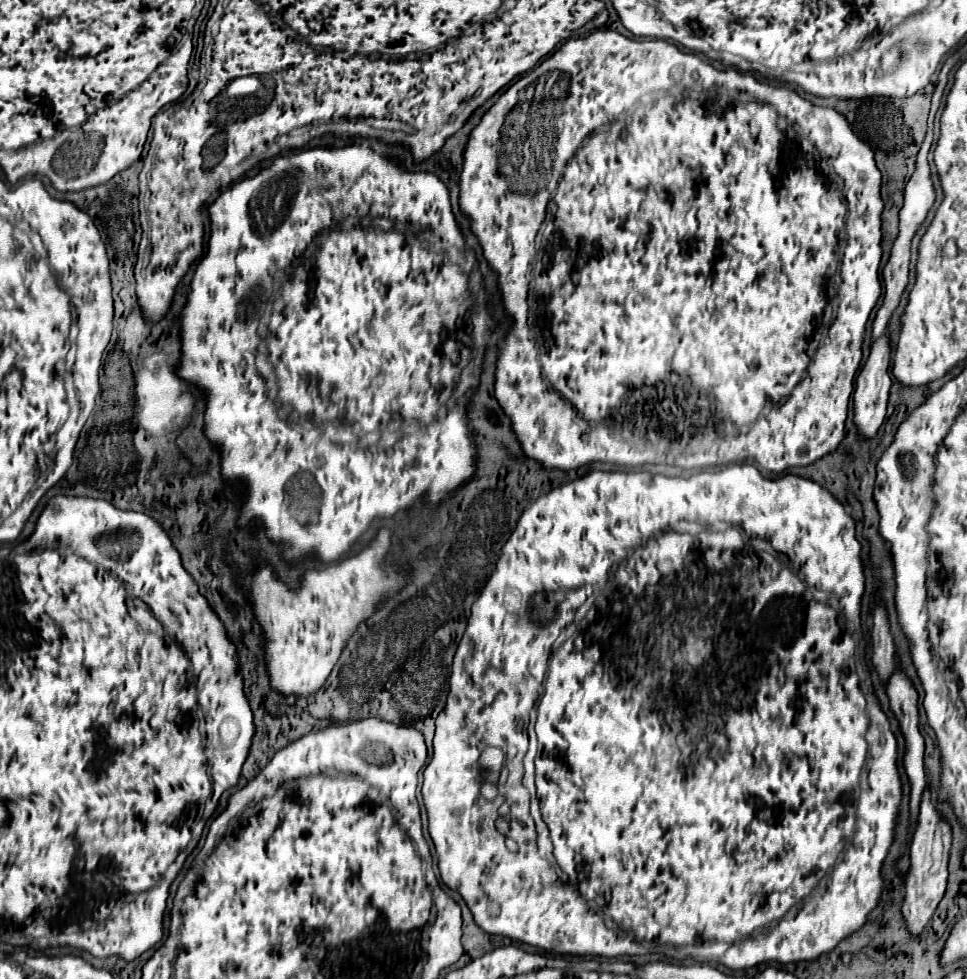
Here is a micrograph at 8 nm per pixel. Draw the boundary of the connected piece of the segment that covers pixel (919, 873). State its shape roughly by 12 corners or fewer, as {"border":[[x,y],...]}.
{"border":[[929,790],[911,840],[903,920],[921,936],[947,888],[951,828]]}

